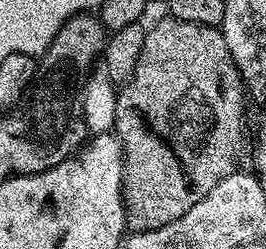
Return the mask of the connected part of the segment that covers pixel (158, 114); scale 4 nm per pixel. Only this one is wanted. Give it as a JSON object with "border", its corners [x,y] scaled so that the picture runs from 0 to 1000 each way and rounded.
{"border":[[[617,68],[605,92],[553,112],[534,213],[519,213],[519,245],[504,261],[496,301],[447,353],[440,378],[429,538],[466,590],[466,871],[485,932],[609,920],[609,904],[639,904],[639,888],[669,888],[669,871],[714,855],[714,839],[729,839],[729,823],[744,823],[744,807],[759,807],[759,791],[774,791],[774,775],[789,775],[789,759],[805,759],[820,727],[835,727],[891,683],[887,602],[902,590],[902,474],[917,462],[917,398],[925,414],[902,293],[887,277],[887,249],[872,237],[865,197],[850,197],[842,137],[823,108],[729,100],[729,84],[669,84],[643,68]]]}

